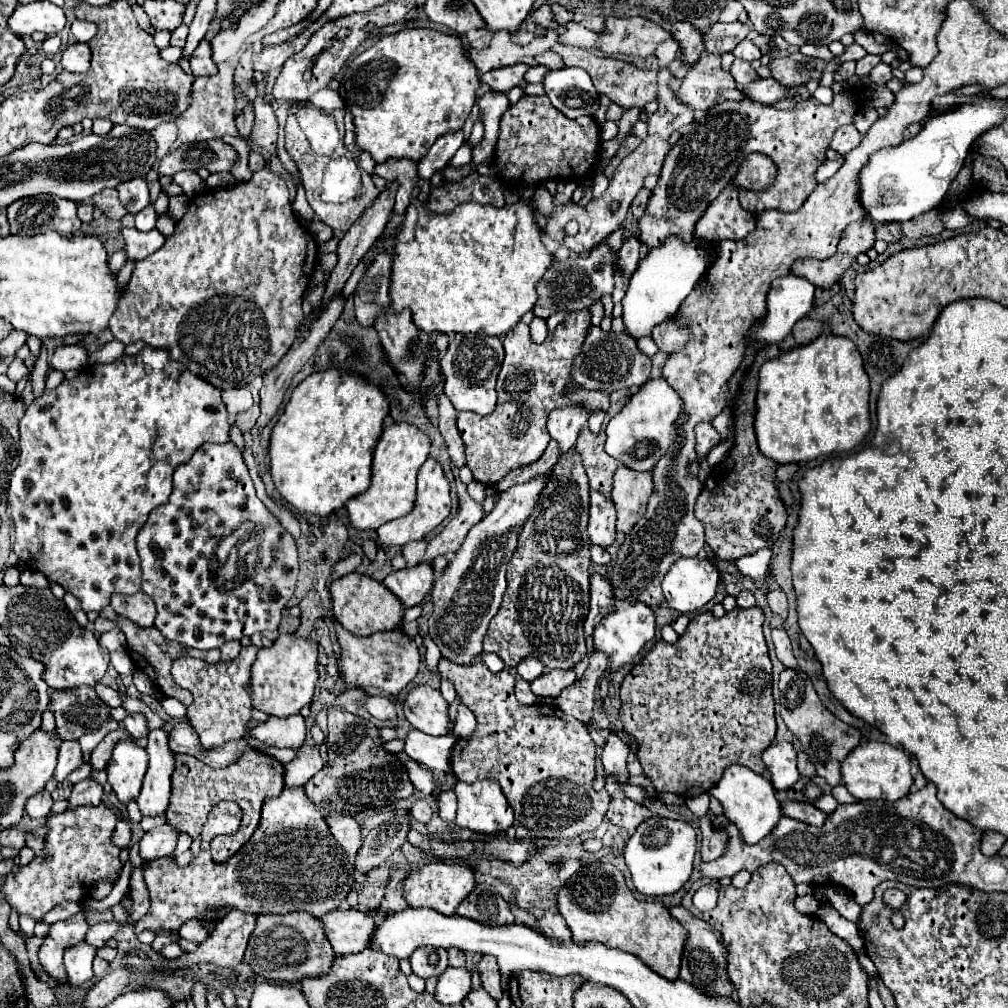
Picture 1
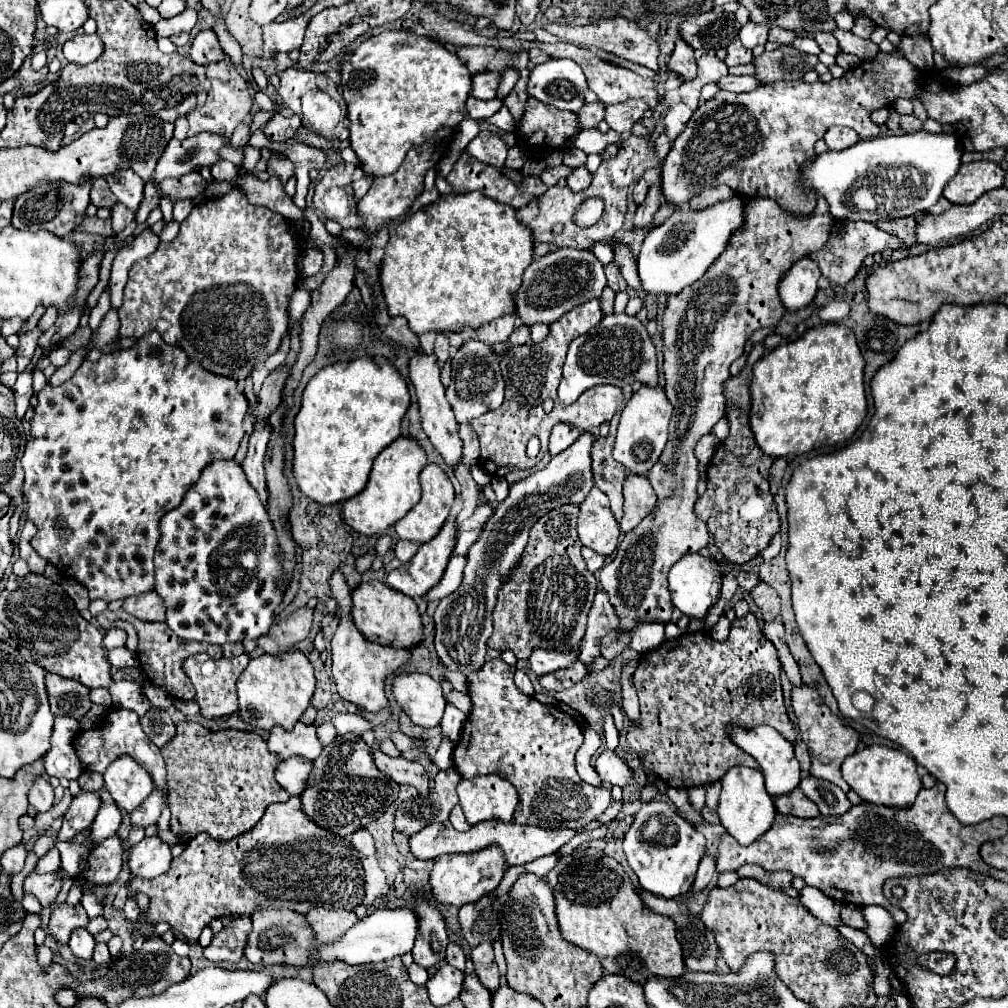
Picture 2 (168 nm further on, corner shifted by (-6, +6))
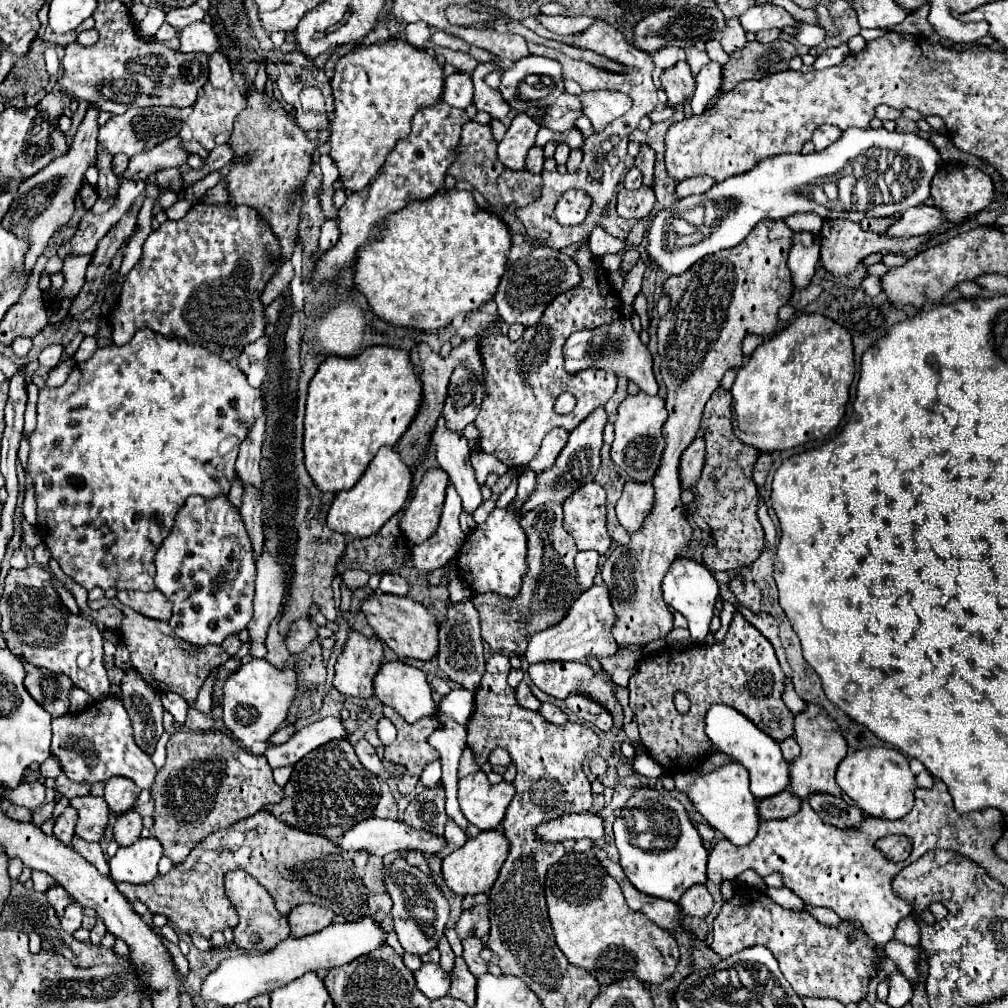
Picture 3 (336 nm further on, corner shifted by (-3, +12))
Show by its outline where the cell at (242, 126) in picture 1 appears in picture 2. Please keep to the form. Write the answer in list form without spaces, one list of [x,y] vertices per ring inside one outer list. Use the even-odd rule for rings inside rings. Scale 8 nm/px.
[[[242,122],[242,124],[234,130],[234,134],[232,134],[232,138],[228,140],[228,144],[230,144],[232,148],[242,148],[242,146],[248,142],[248,138],[250,138],[250,124],[248,124],[248,122]]]

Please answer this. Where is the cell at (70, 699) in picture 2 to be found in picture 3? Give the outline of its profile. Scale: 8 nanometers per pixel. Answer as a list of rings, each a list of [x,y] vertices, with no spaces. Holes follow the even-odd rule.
[[[25,662],[25,688],[29,694],[53,716],[65,716],[69,712],[69,692],[73,682],[65,674],[55,674],[47,668],[37,668]]]

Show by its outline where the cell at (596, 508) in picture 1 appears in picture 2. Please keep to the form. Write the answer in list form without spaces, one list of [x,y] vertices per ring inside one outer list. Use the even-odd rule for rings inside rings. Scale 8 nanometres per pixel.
[[[592,488],[580,504],[580,518],[576,524],[582,546],[596,550],[602,556],[610,556],[618,546],[620,526],[610,512],[610,502],[600,488]]]

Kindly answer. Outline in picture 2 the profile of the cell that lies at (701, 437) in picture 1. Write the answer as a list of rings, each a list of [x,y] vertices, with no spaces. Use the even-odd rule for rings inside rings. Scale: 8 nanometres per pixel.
[[[708,434],[708,436],[700,438],[700,442],[696,444],[696,450],[694,450],[694,454],[696,454],[696,460],[698,460],[702,466],[706,466],[706,464],[710,462],[712,454],[716,452],[718,444],[720,444],[720,440],[718,440],[714,434]]]

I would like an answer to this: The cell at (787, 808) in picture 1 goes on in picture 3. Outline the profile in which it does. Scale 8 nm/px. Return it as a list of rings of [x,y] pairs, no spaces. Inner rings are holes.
[[[783,790],[777,796],[769,796],[769,800],[759,800],[759,816],[765,820],[789,818],[801,810],[801,802],[793,792]]]

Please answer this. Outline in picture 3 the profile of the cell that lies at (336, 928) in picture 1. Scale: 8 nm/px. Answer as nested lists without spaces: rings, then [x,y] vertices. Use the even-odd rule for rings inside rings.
[[[301,904],[301,906],[293,908],[287,918],[291,924],[291,936],[303,938],[307,934],[319,932],[321,928],[329,926],[335,918],[335,912],[315,906],[315,904]]]

